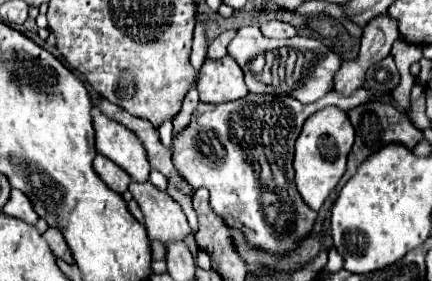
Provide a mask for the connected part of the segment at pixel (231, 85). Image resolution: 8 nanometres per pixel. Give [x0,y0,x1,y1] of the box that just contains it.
[198,57,248,103]

